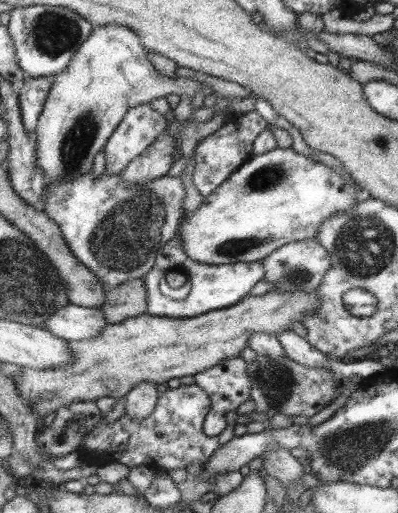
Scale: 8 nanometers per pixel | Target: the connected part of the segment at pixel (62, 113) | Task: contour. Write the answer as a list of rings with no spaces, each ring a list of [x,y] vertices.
[[[114,23],[93,27],[68,64],[51,78],[34,130],[36,164],[50,182],[82,176],[91,172],[94,155],[102,150],[128,108],[166,94],[192,97],[200,92],[208,96],[213,90],[191,77],[160,76],[148,62],[136,32]]]

